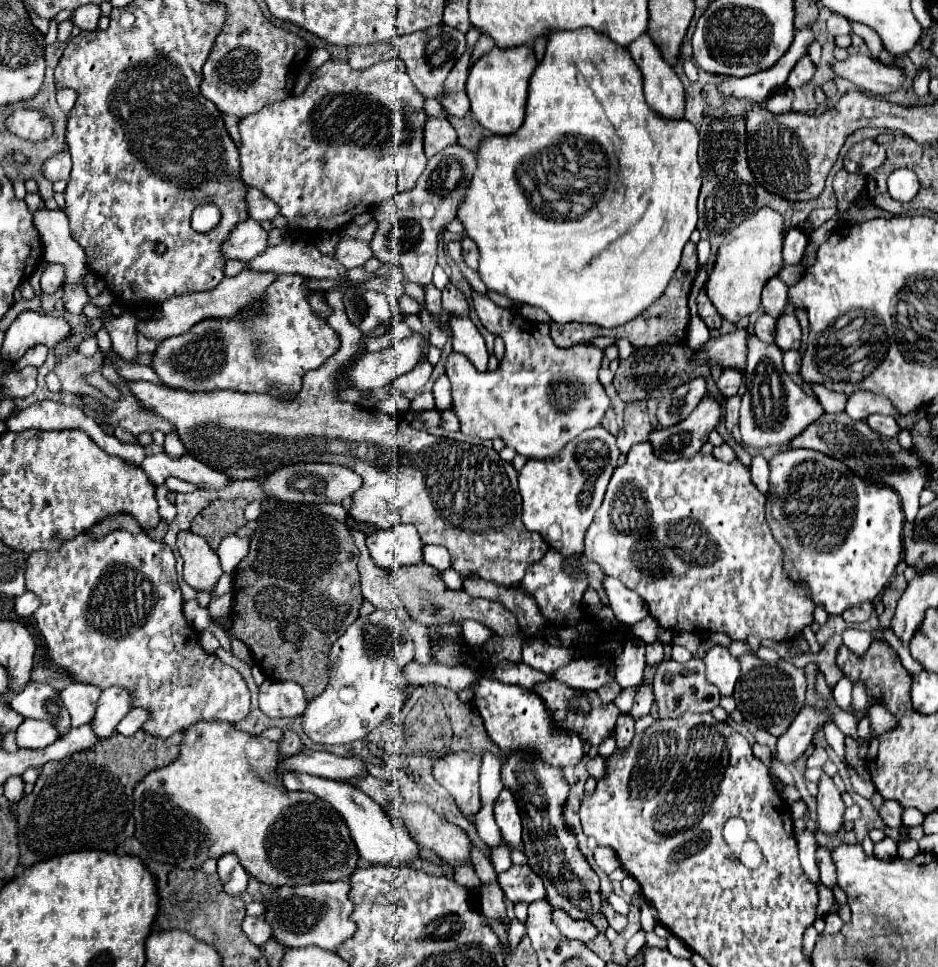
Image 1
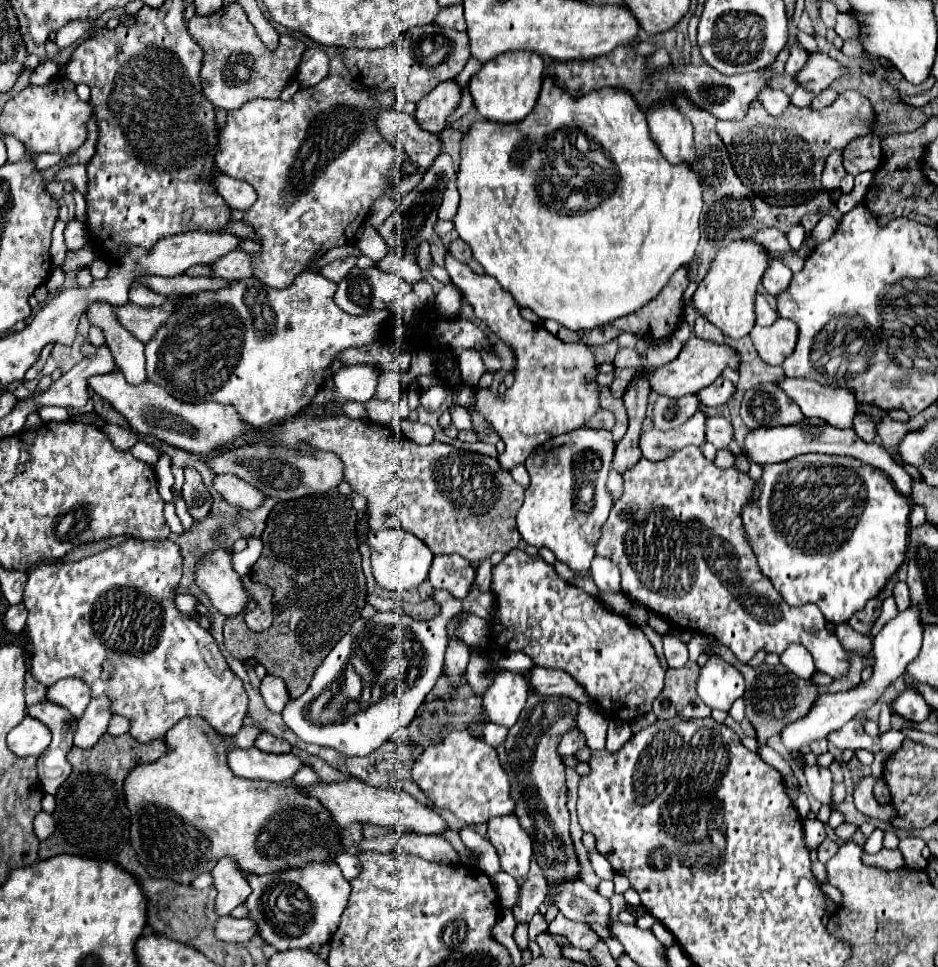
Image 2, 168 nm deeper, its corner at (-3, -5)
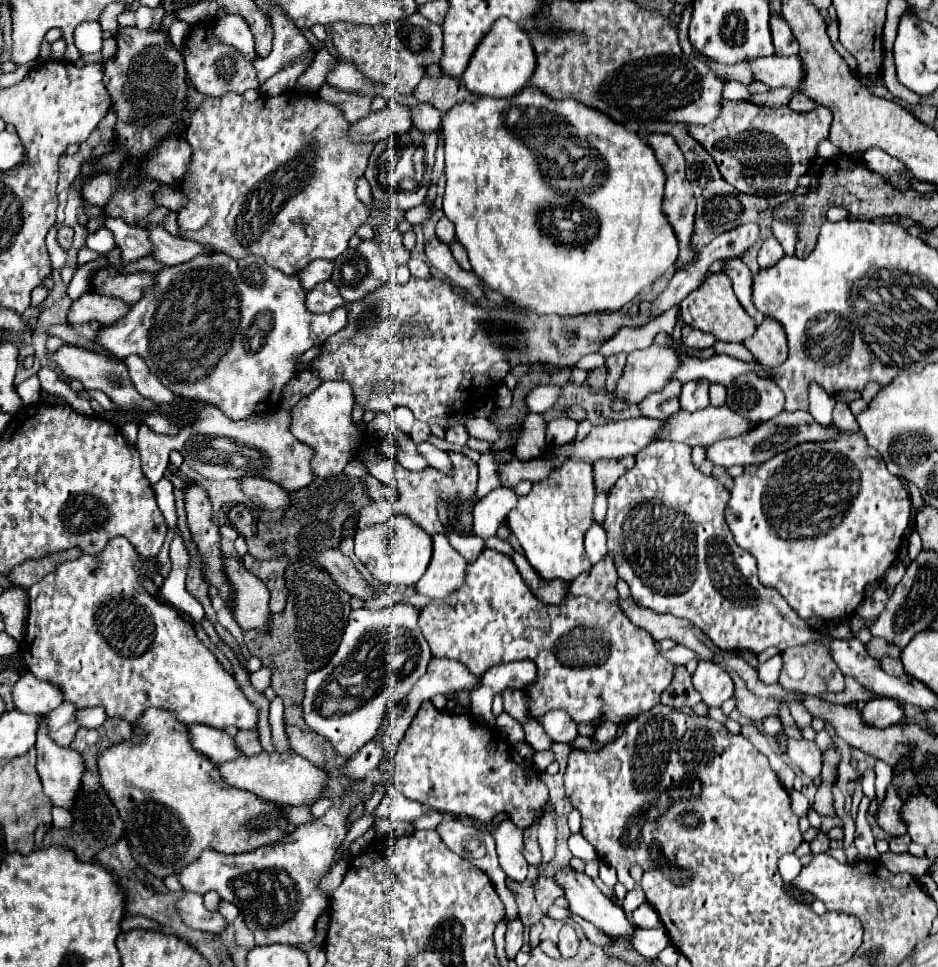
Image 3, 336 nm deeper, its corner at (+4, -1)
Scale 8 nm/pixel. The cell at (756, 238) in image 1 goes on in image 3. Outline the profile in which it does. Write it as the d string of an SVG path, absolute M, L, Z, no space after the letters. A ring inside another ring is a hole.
M714 273L706 279L704 285L694 289L682 303L680 303L680 319L704 333L712 333L718 341L738 341L742 343L744 339L752 337L756 331L756 321L744 311L744 307L738 303L734 291L732 291L732 281L724 273Z

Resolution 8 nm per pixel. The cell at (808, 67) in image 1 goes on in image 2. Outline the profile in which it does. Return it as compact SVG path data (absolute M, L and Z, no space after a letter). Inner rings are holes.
M793 45L791 47L791 55L787 59L787 65L785 65L785 73L795 79L795 75L805 67L807 59L809 59L809 53L801 45Z

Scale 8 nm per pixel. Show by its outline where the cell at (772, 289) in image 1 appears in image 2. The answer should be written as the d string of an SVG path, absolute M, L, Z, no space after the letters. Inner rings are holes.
M773 259L761 281L763 281L767 295L779 297L779 295L783 295L783 291L787 291L791 277L793 277L793 273L781 263L781 259Z

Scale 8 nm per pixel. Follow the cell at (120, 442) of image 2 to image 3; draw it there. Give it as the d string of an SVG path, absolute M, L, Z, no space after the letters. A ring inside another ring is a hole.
M128 357L126 367L130 373L130 379L140 395L154 401L156 405L172 405L172 407L184 407L184 411L190 411L192 421L182 423L180 431L176 435L162 435L154 433L148 425L140 425L138 429L138 441L136 449L142 457L142 471L146 479L156 485L162 479L166 471L166 459L172 449L180 451L184 461L196 469L206 479L238 479L238 477L264 477L278 485L282 485L286 491L298 491L306 487L314 475L310 469L312 449L308 445L302 445L292 433L290 433L290 413L284 409L278 409L274 413L266 415L252 415L242 421L228 419L216 405L208 401L198 399L180 399L180 395L168 391L160 383L160 379L154 379L154 375L148 371L148 365L140 357Z

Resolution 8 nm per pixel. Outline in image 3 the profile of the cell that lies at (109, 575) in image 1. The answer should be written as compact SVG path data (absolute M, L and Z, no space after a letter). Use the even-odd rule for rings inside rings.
M114 537L100 557L80 555L74 561L66 561L28 589L30 615L22 643L22 657L28 671L60 687L64 701L78 709L104 707L106 715L122 717L128 723L134 723L150 707L162 707L174 713L184 725L204 723L216 729L234 725L256 731L260 709L240 691L232 673L198 641L194 625L188 623L178 609L154 599L140 587L138 579L144 575L134 569L136 559L140 559L140 555L128 539Z

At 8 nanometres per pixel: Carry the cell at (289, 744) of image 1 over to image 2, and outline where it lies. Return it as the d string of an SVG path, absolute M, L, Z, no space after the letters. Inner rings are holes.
M261 733L257 737L255 745L257 745L257 749L261 749L265 753L287 753L287 751L291 751L289 741L281 739L281 737L275 737L271 733Z

